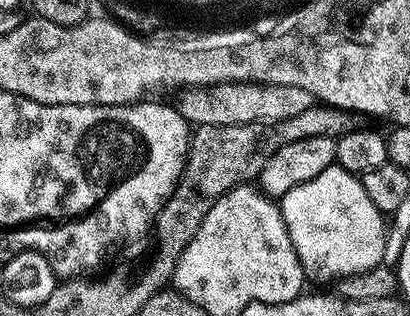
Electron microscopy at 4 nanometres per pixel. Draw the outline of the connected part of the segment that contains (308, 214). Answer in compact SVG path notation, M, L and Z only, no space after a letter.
M332 166L321 170L317 178L309 178L309 182L293 186L281 197L283 221L289 230L289 238L295 247L297 258L303 267L304 277L311 280L332 280L338 282L346 276L356 276L365 270L373 270L383 264L385 254L385 216L369 202L369 194L365 194L362 179L354 172Z

